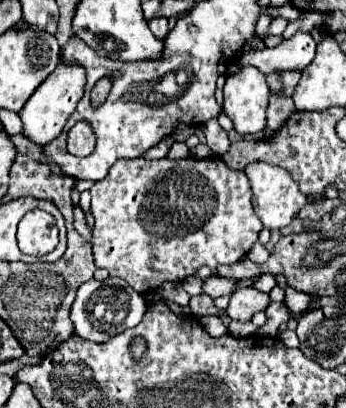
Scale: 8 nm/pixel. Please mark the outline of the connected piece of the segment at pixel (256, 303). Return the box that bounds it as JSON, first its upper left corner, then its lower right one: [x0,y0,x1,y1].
[226,286,272,322]

